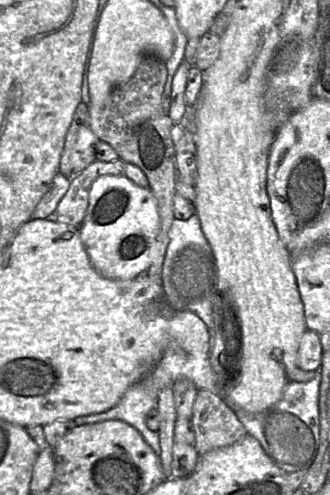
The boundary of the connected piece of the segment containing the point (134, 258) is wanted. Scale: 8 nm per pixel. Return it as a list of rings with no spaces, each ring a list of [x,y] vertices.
[[[124,174],[102,175],[92,183],[79,234],[91,264],[101,275],[114,280],[130,280],[144,273],[155,262],[155,241],[159,228],[157,202],[149,188],[136,185]]]

